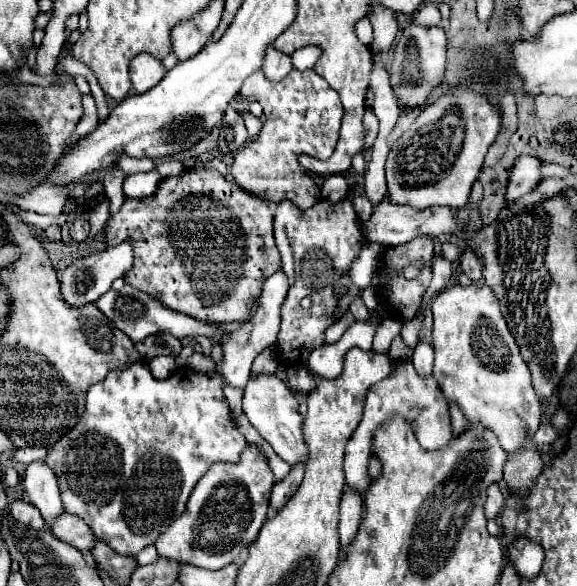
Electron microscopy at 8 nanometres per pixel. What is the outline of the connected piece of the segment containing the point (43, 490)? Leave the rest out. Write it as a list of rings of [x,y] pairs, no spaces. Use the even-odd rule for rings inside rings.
[[[33,461],[25,469],[23,487],[31,503],[41,511],[45,527],[51,529],[53,521],[63,513],[63,503],[59,497],[55,473],[41,461]]]

